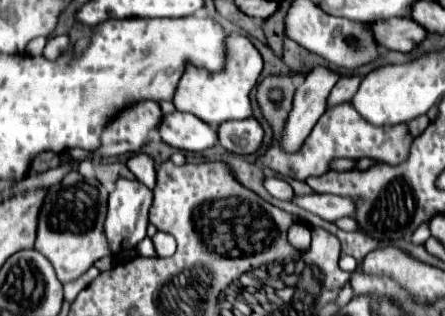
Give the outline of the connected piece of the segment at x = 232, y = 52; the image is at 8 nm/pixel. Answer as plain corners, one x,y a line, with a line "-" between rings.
229,33
225,43
227,43
225,67
221,71
211,73
211,71
201,69
201,67
187,65
185,75
179,79
175,95
173,95
173,105
177,111
191,113
191,115
199,117
201,121
209,123
211,127
219,127
219,123
225,123
229,119
251,117
249,93
257,85
261,69
263,69
263,59
247,37

